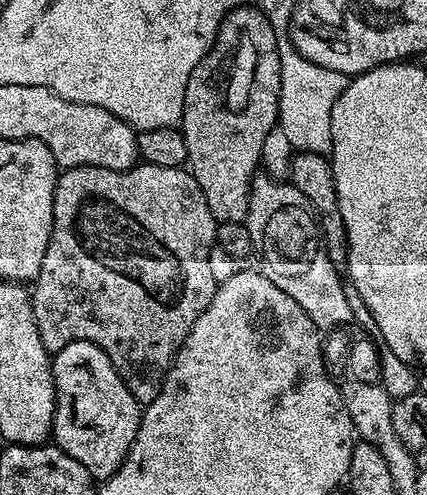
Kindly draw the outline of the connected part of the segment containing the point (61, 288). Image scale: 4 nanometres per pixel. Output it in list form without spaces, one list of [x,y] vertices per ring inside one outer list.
[[[138,164],[129,170],[112,170],[98,166],[70,166],[62,169],[57,175],[57,187],[53,197],[53,227],[51,240],[47,244],[47,256],[43,256],[43,268],[39,268],[39,276],[31,286],[33,311],[39,328],[39,336],[43,340],[46,350],[56,352],[67,348],[67,344],[87,340],[101,346],[113,359],[113,366],[119,372],[127,388],[135,396],[138,404],[148,404],[159,396],[163,380],[167,376],[173,358],[179,352],[183,340],[191,332],[195,320],[211,304],[217,291],[218,282],[211,276],[209,257],[217,240],[217,224],[211,208],[207,208],[207,200],[193,179],[188,169],[159,168],[148,164]]]

